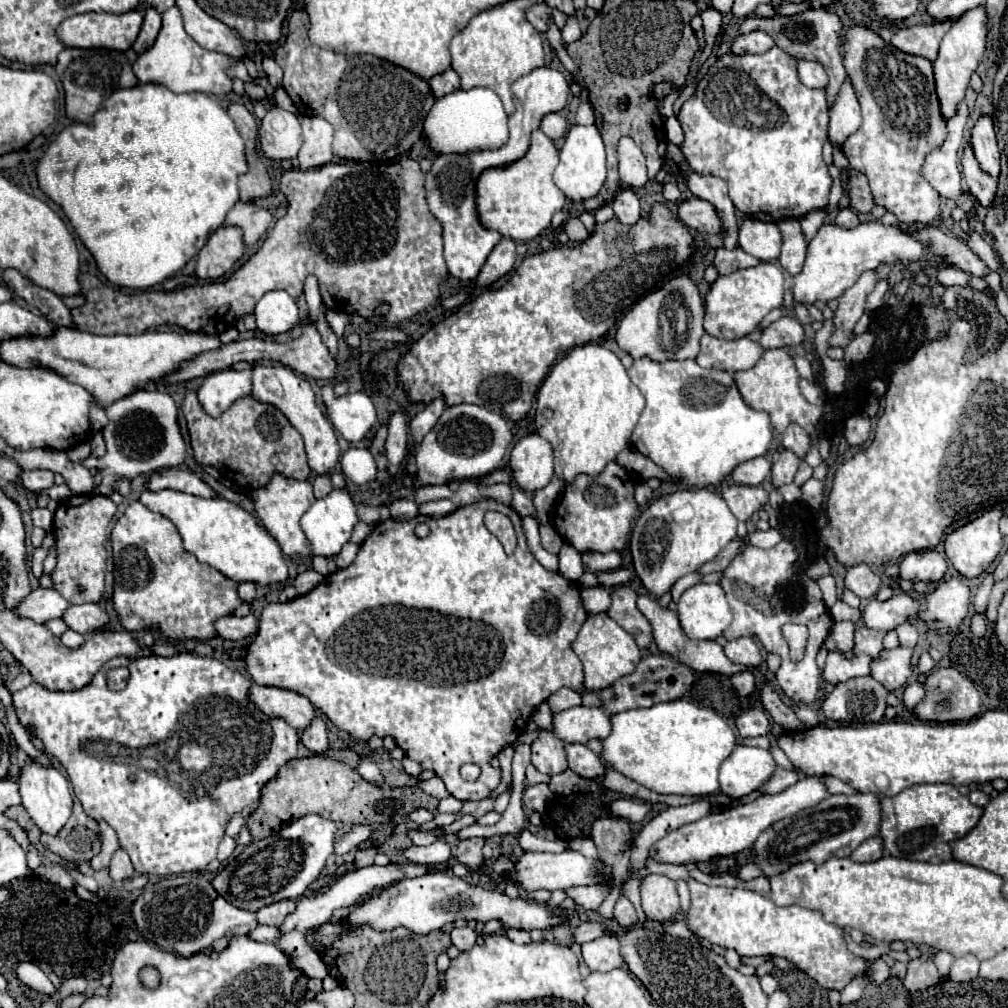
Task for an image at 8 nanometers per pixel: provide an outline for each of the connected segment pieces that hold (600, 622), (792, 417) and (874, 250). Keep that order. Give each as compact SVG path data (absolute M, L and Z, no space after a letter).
M604 612L588 616L588 620L582 624L582 630L578 632L578 638L572 642L572 650L584 664L584 688L590 692L600 692L612 686L618 678L630 674L640 662L640 650L634 638Z
M784 348L768 350L754 368L744 370L744 372L736 372L734 374L734 380L736 380L736 386L740 388L742 400L750 408L756 408L760 412L768 412L768 416L772 420L774 434L784 432L784 428L788 428L788 424L792 424L792 422L800 424L806 432L810 432L814 428L814 424L824 414L832 411L832 408L827 404L816 406L814 404L808 404L802 398L800 386L798 386L798 372L796 372L794 360L792 360L792 356Z
M864 222L852 230L840 228L836 224L824 224L808 244L802 272L794 276L794 302L814 304L818 300L828 302L840 298L842 292L860 278L860 272L876 270L884 264L910 264L922 260L926 248L928 244L924 244L924 240L916 240L898 224L884 226L882 222Z

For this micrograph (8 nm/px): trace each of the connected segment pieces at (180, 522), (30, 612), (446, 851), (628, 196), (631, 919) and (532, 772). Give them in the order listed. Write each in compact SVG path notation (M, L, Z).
M174 490L140 494L140 502L152 512L160 512L172 520L182 536L184 550L194 554L198 562L204 562L230 580L254 582L260 586L284 582L288 578L288 566L276 540L260 526L256 512L248 512L242 504L226 498L202 498Z
M36 588L30 592L28 600L22 602L18 614L44 624L52 618L62 618L68 606L68 600L64 600L54 588Z
M438 838L430 846L410 846L410 848L406 848L404 856L414 864L434 866L434 864L446 864L452 858L452 848L450 848L450 842L446 838Z
M620 190L612 202L614 216L620 220L620 224L636 224L640 220L640 204L632 190Z
M620 896L618 898L618 902L616 902L616 906L614 906L614 918L616 918L616 922L622 926L622 928L634 928L636 926L636 910L632 908L632 904L624 898L624 896Z
M528 766L528 770L526 770L526 779L529 785L550 782L551 780L549 775L539 772L534 766Z

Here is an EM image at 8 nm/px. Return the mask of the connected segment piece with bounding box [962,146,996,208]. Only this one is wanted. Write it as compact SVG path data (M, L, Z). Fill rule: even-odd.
M972 146L962 150L962 168L968 190L978 198L982 208L988 208L996 194L996 180L992 180L992 176L988 176L986 172L980 172L980 164L976 164Z

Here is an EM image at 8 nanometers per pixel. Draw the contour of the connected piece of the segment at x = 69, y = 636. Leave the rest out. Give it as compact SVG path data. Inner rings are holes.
M68 630L68 632L64 632L62 634L62 644L64 646L68 646L68 648L72 648L72 650L76 650L76 648L80 648L80 644L84 644L84 636L82 634L78 634L78 632L74 632L74 630Z

